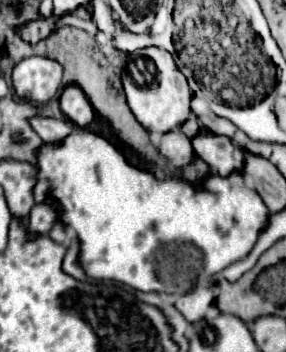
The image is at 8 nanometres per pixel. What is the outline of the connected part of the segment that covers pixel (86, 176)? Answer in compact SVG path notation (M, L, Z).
M76 129L72 135L68 135L64 139L62 145L44 145L40 147L40 153L38 153L38 183L34 187L34 207L30 211L30 219L28 219L28 227L30 231L34 233L48 233L52 223L60 217L58 211L54 209L54 205L46 205L44 199L52 195L56 201L58 201L58 207L62 207L62 221L72 229L76 231L78 239L80 239L80 263L86 271L88 277L92 279L112 279L112 281L120 281L120 283L126 283L134 289L140 289L140 291L160 291L160 293L170 293L170 295L180 295L180 293L186 293L190 291L194 285L198 285L198 279L200 275L214 275L222 269L226 269L228 265L244 259L244 255L250 253L250 249L254 247L258 235L264 231L264 227L268 225L268 209L264 207L260 195L256 195L256 191L250 191L246 185L244 185L244 177L240 173L232 173L228 177L220 177L220 175L210 175L206 181L198 183L198 185L190 185L188 181L184 179L166 179L166 181L158 181L152 173L146 173L146 171L140 171L132 165L126 163L126 159L120 155L120 151L116 151L104 137L100 135L94 135L86 129Z

